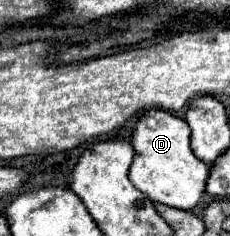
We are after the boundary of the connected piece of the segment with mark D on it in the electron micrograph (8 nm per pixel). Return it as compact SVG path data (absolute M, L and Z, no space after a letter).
M144 111L136 123L132 147L136 149L136 157L130 167L130 181L150 197L150 201L182 211L192 211L202 201L210 169L194 155L190 147L190 127L184 119L168 111Z

